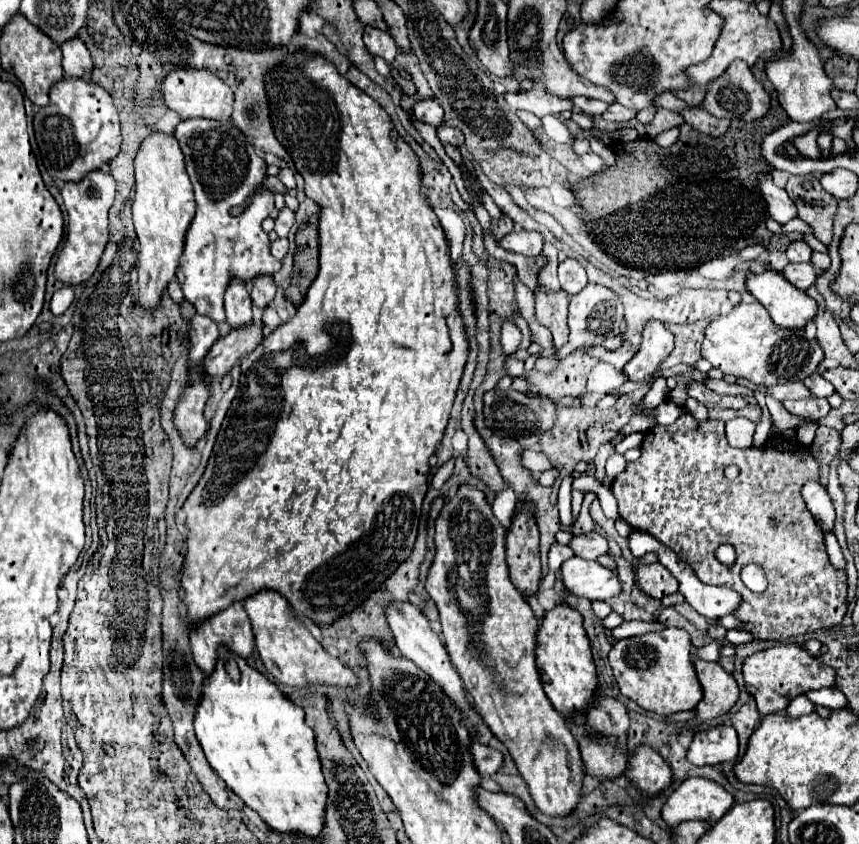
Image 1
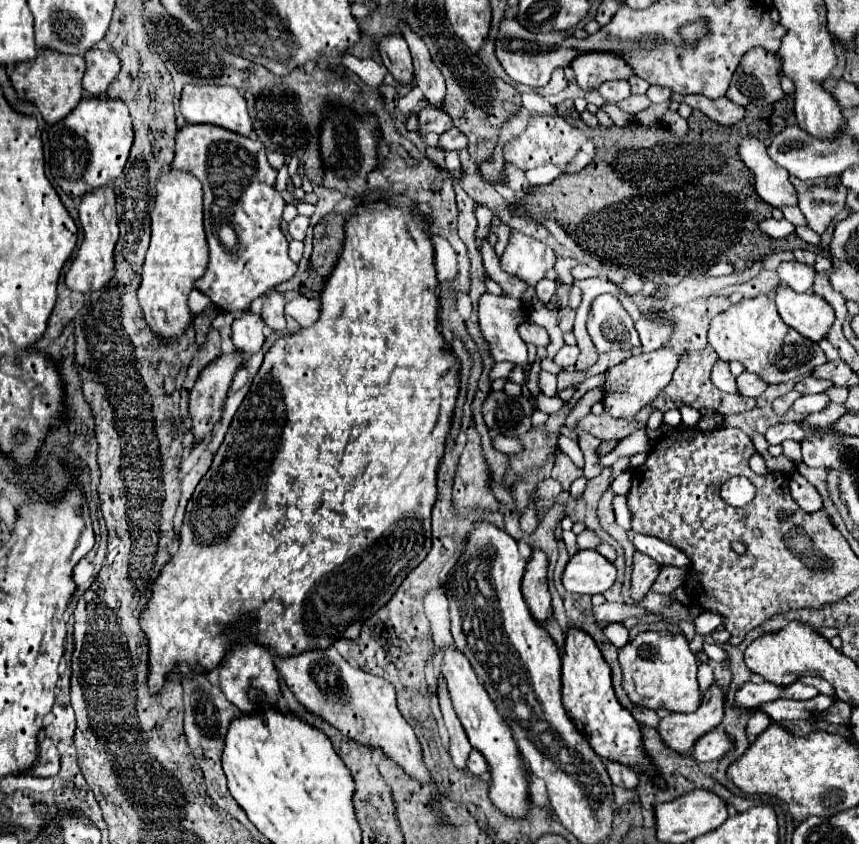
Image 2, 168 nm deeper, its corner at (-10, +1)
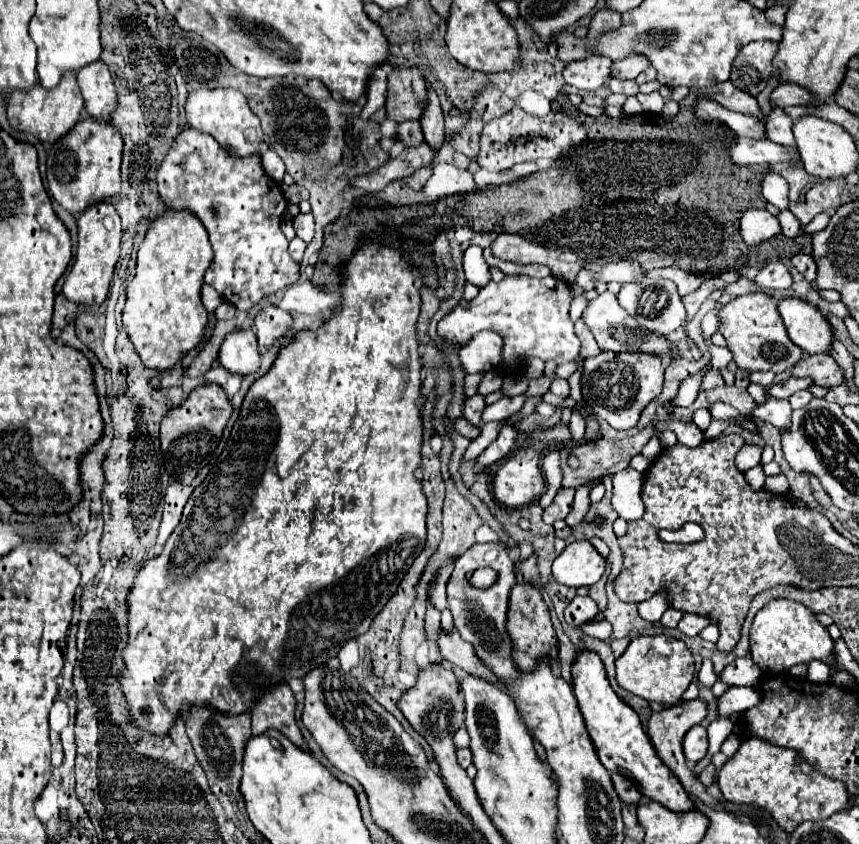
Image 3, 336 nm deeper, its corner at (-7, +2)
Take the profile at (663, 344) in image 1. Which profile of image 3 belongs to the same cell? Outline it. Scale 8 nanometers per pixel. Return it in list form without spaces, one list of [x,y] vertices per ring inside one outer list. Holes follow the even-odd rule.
[[[599,353],[583,361],[581,389],[585,403],[599,419],[605,419],[613,429],[627,431],[639,421],[641,411],[659,397],[663,389],[663,367],[657,355],[649,353]]]

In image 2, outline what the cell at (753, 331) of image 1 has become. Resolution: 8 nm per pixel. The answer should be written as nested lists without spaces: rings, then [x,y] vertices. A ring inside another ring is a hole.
[[[764,294],[732,304],[726,312],[718,314],[710,324],[708,342],[720,360],[742,362],[748,372],[754,372],[766,384],[782,384],[810,376],[814,368],[828,362],[818,342],[812,342],[788,328],[778,316],[774,300]]]

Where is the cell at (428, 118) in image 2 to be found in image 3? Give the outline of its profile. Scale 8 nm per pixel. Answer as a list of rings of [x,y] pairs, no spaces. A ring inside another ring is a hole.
[[[405,121],[401,125],[397,125],[397,133],[395,137],[405,143],[407,147],[419,147],[423,143],[423,131],[421,131],[421,123],[419,121]]]

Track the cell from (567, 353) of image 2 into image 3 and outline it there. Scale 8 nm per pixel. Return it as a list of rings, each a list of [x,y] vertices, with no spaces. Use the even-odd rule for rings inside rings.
[[[505,275],[503,281],[489,281],[479,289],[477,297],[467,307],[457,305],[437,325],[439,337],[463,347],[479,331],[495,331],[503,339],[501,365],[507,367],[511,361],[523,363],[523,359],[539,357],[541,361],[555,361],[557,365],[567,363],[579,355],[579,337],[573,331],[569,317],[569,305],[573,301],[571,287],[563,279],[545,277],[535,279],[527,275]]]

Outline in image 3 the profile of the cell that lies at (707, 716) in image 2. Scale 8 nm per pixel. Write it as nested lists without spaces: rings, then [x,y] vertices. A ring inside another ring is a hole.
[[[695,699],[695,701],[687,701],[687,703],[677,703],[677,705],[673,705],[673,707],[665,707],[663,711],[653,713],[651,719],[649,719],[649,739],[651,739],[651,743],[655,745],[659,757],[661,757],[663,763],[669,765],[671,771],[681,779],[681,783],[683,783],[683,787],[687,789],[687,793],[695,793],[695,795],[701,797],[701,799],[703,799],[703,795],[705,795],[705,793],[703,793],[703,785],[697,783],[697,779],[693,777],[693,773],[691,773],[689,767],[685,765],[683,737],[685,737],[685,733],[687,733],[693,725],[699,725],[701,719],[705,719],[705,715],[707,715],[707,705],[705,705],[703,701],[699,701],[699,699]]]

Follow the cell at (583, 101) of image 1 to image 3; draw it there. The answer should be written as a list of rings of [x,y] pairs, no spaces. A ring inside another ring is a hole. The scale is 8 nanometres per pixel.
[[[629,55],[625,59],[613,61],[611,67],[611,75],[619,77],[619,79],[635,79],[641,71],[645,71],[649,67],[649,59],[645,59],[645,55]]]

